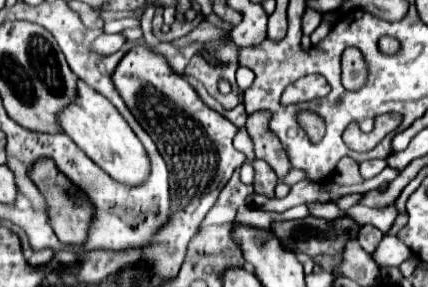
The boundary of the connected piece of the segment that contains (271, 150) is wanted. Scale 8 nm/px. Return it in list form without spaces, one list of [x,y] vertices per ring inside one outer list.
[[[257,112],[255,116],[249,116],[247,132],[255,144],[255,156],[259,160],[265,160],[277,172],[277,176],[287,176],[292,166],[281,142],[267,128],[267,112]]]

